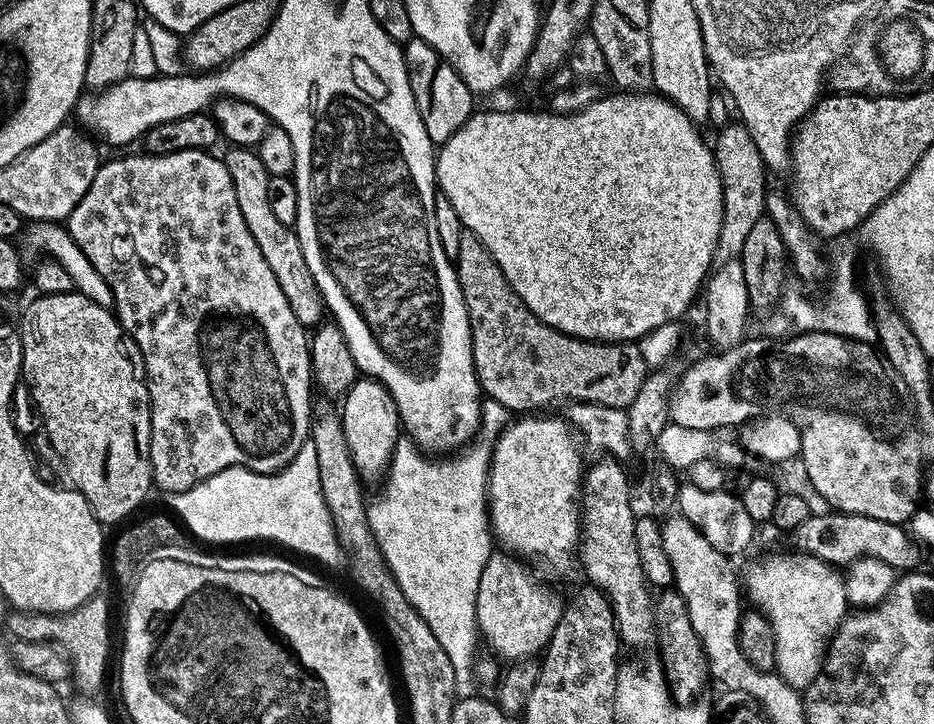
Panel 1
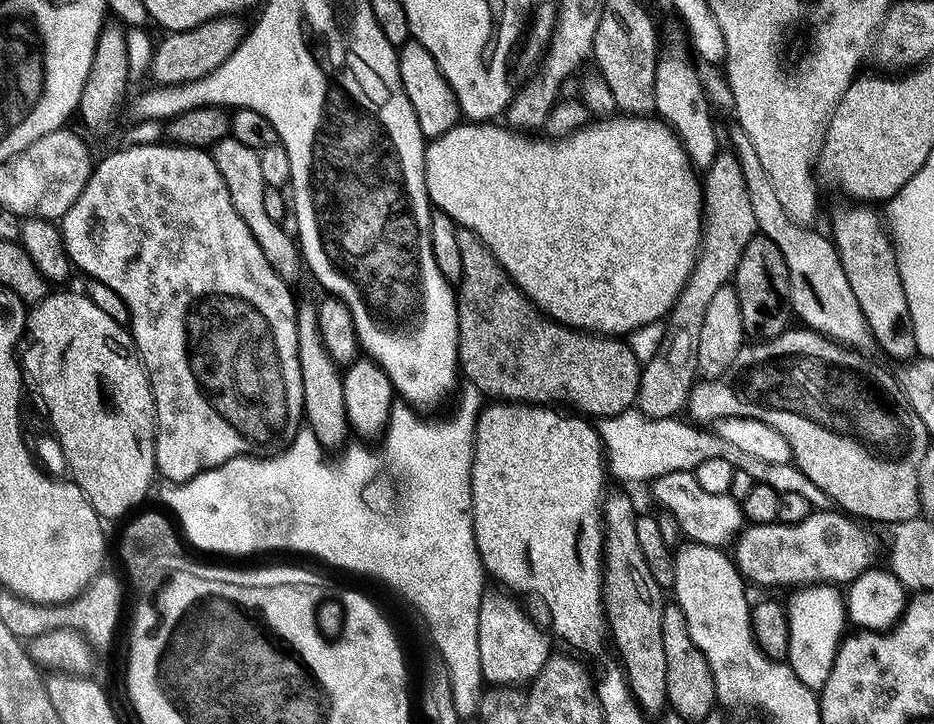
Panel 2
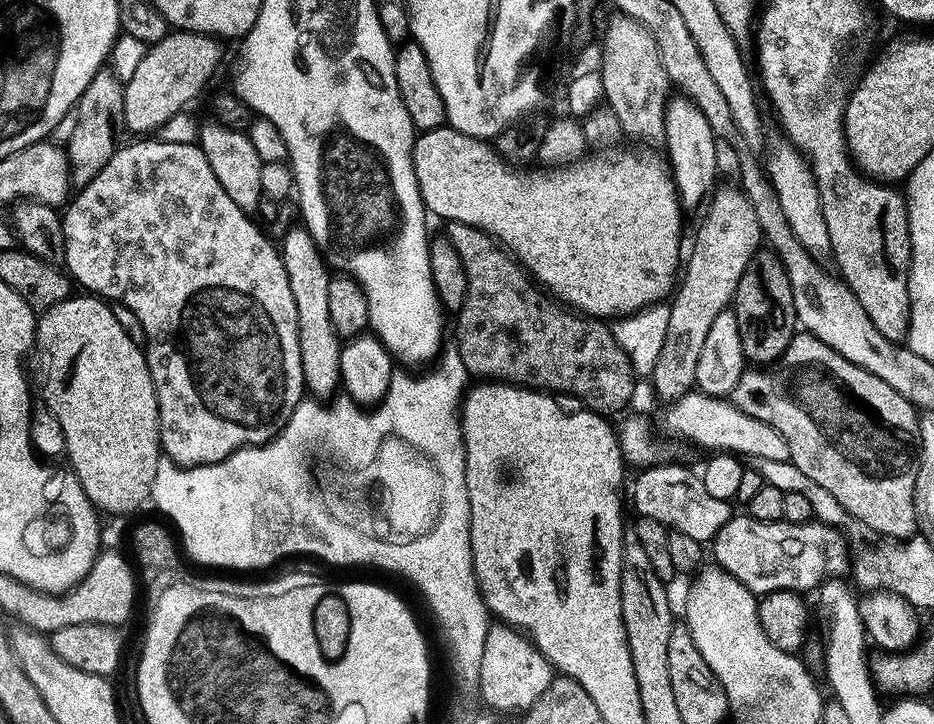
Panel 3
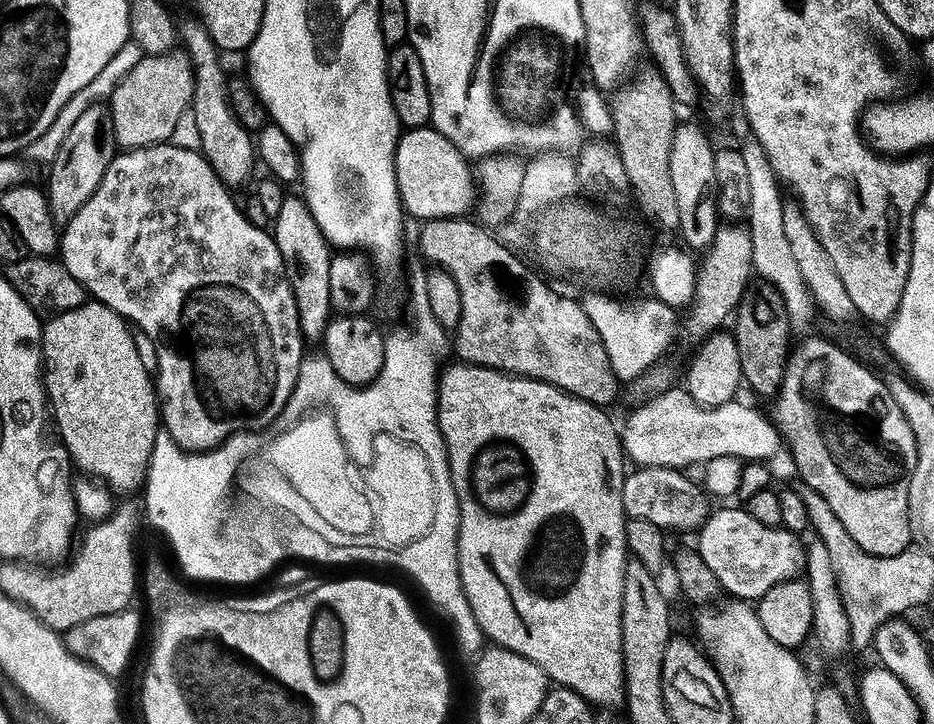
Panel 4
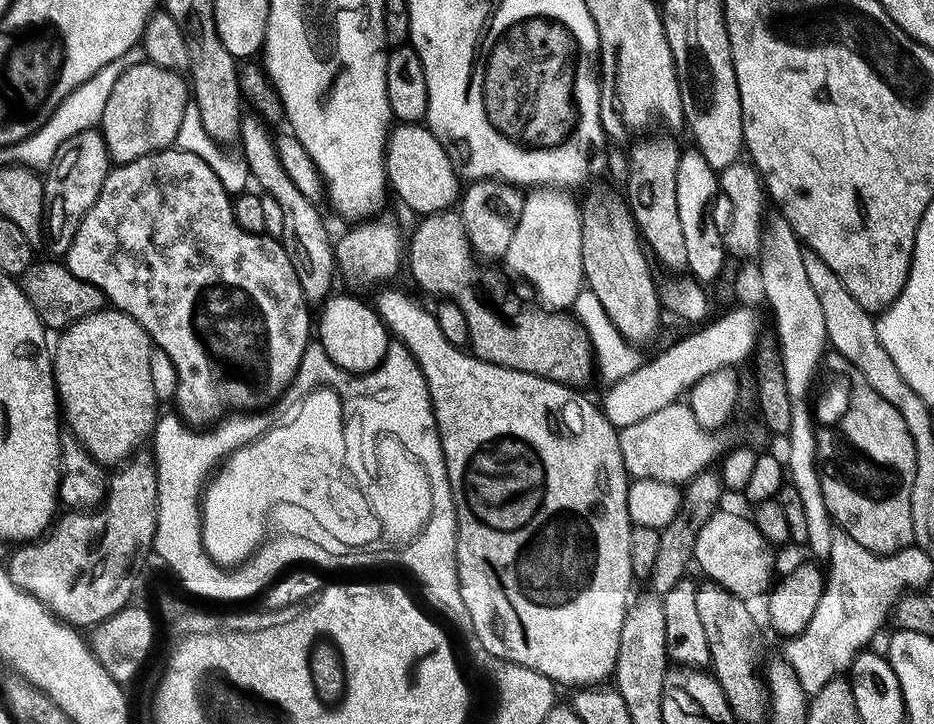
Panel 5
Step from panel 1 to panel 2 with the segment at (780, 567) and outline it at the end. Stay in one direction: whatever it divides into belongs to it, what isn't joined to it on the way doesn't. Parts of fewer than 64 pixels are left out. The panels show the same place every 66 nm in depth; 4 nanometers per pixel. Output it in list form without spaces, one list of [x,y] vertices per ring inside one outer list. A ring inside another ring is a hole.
[[[831,583],[797,587],[791,594],[793,596],[786,600],[790,626],[786,662],[807,688],[819,690],[826,678],[830,678],[836,650],[846,635],[844,619],[849,619],[850,616],[846,607],[846,596],[839,587]]]

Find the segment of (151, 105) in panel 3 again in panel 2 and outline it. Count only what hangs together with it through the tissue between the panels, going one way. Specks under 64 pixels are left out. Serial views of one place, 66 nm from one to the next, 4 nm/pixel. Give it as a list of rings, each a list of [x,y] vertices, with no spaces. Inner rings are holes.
[[[236,14],[216,16],[213,20],[202,22],[193,28],[181,32],[168,32],[165,40],[155,45],[152,53],[150,76],[157,85],[185,84],[194,82],[222,66],[238,46],[242,46],[248,34],[249,25],[243,24],[241,17]]]

